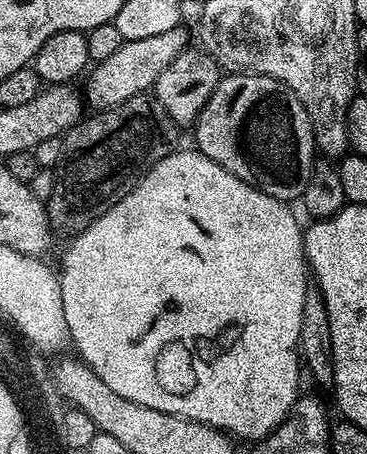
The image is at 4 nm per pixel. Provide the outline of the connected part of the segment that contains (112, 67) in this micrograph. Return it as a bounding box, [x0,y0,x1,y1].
[85,25,188,109]

